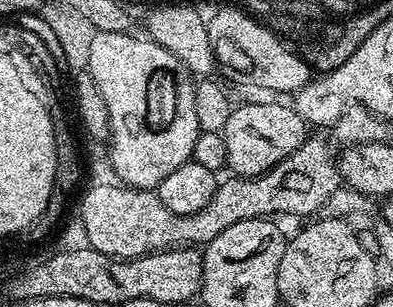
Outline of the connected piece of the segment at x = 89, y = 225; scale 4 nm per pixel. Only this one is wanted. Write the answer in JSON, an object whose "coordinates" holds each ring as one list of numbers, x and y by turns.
{"coordinates":[[314,136,259,177,235,175,228,177,227,181,223,180,219,184,212,199,192,215,176,215,168,211,168,207,164,207,157,192,149,189,131,189,130,186,121,183,94,185,82,197,82,229,86,232,85,244,104,255,119,259,144,257,148,253,161,253,163,249,175,247,204,247,212,239,216,239,220,231,225,231,227,227,232,227,232,223,240,223,244,219,257,217,270,219,278,215,274,213,287,213,290,217,306,217,302,219,313,218,317,214,314,213,317,209,325,210,329,206,331,195,340,187,335,150,330,150,320,138]]}

